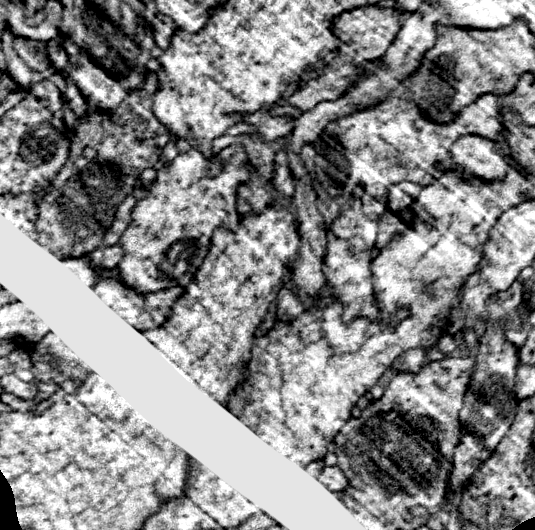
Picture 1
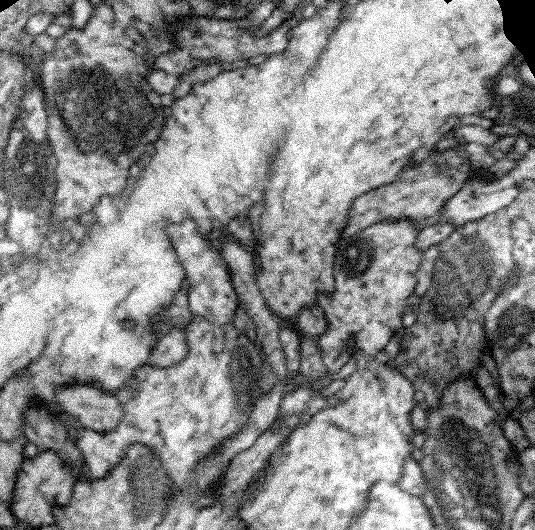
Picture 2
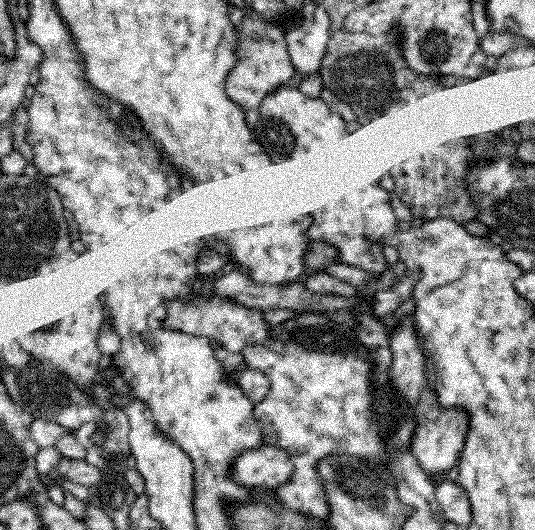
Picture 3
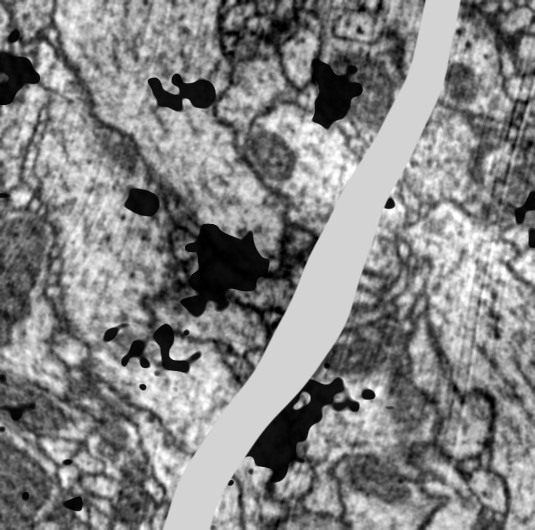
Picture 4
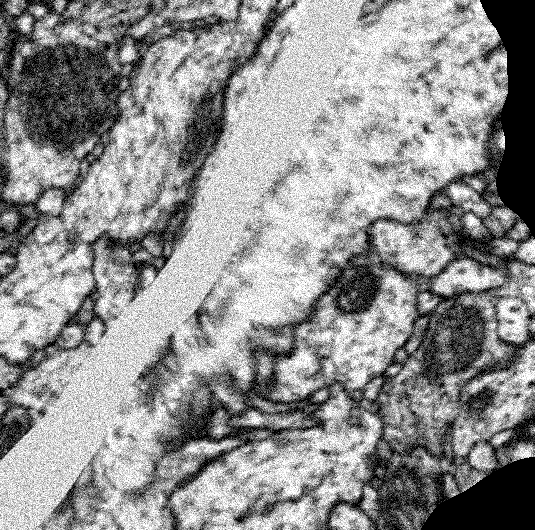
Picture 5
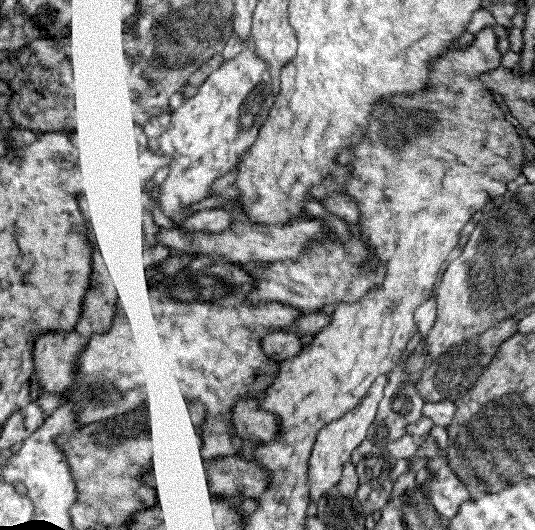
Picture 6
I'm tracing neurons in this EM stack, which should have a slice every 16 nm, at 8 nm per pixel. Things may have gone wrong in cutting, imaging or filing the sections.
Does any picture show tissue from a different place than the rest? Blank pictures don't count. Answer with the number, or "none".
none

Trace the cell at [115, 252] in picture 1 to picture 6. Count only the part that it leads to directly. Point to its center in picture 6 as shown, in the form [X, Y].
[233, 47]

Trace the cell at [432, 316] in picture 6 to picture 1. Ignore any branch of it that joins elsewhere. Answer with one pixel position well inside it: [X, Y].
[409, 360]

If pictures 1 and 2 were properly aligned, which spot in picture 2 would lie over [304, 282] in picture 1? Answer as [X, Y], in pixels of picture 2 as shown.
[238, 251]

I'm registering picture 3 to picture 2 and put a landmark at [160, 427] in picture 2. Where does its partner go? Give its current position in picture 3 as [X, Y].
[315, 430]

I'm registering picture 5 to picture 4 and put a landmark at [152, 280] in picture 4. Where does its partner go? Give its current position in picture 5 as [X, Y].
[121, 230]

